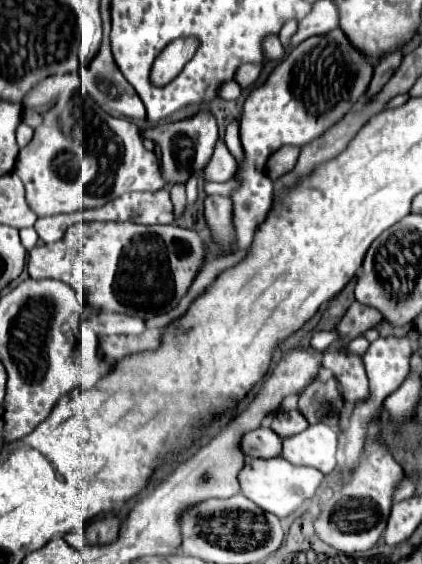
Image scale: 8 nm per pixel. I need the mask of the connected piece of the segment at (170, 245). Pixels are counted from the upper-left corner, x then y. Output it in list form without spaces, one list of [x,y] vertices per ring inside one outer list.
[[[91,221],[91,223],[77,223],[69,227],[61,241],[49,245],[37,245],[29,251],[27,271],[33,279],[57,279],[73,287],[85,303],[93,305],[95,309],[117,311],[127,315],[139,315],[147,319],[149,315],[167,313],[173,309],[181,297],[187,293],[189,285],[193,283],[195,275],[203,267],[205,259],[205,243],[203,239],[191,231],[183,229],[175,223],[171,225],[139,225],[131,221]]]

